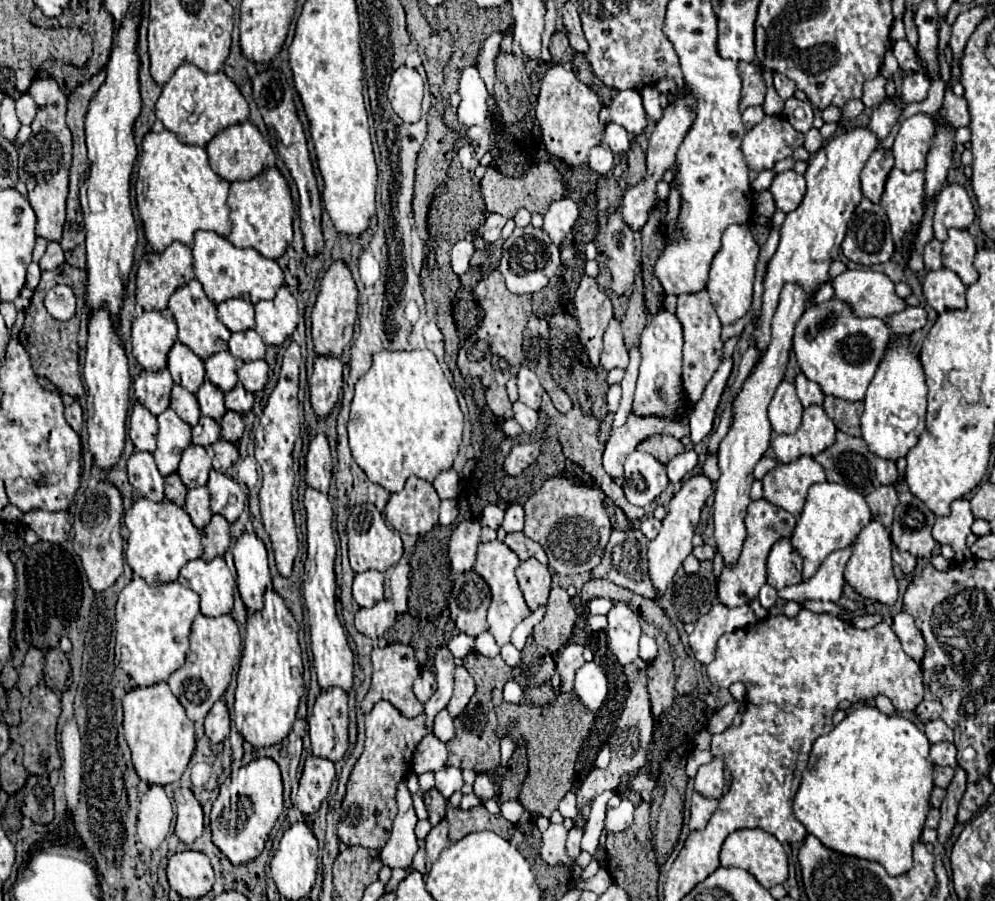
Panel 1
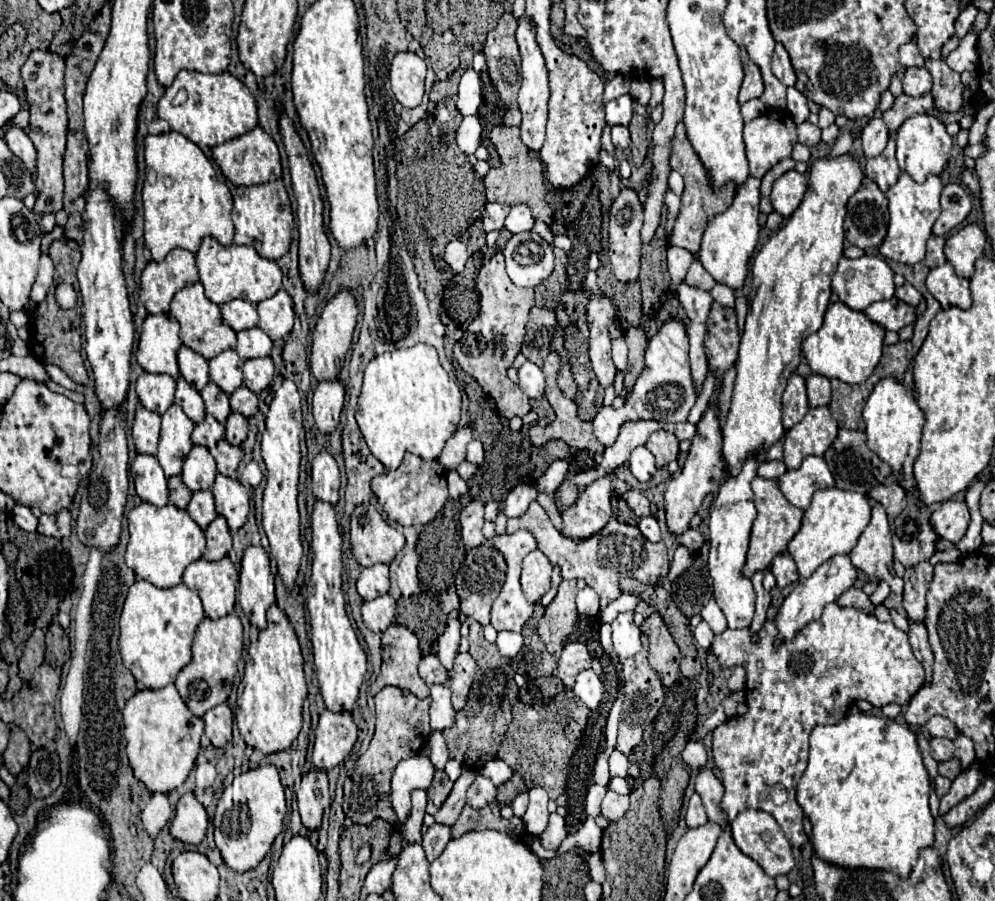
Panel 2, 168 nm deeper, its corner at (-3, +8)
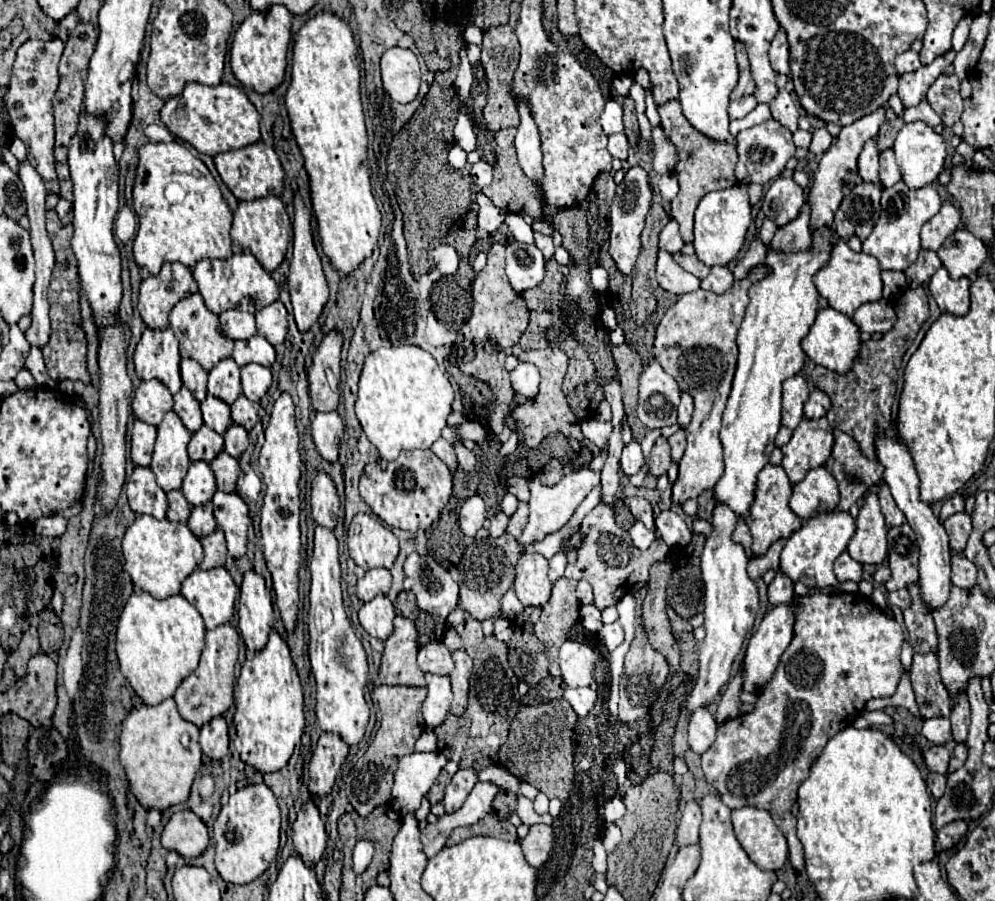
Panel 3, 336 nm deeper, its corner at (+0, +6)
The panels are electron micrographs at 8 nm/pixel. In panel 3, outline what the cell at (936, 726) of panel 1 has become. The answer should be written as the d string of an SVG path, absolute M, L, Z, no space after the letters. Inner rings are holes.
M943 716L923 720L921 734L933 744L949 744L953 740L951 738L951 722L949 722L949 718L943 718Z

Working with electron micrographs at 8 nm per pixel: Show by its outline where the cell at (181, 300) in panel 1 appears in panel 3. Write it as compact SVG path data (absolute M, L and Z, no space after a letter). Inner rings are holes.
M197 292L189 298L183 298L179 300L171 314L169 314L169 324L179 340L179 352L181 352L181 358L193 358L197 360L205 370L211 370L221 358L229 358L233 354L233 340L227 338L221 328L219 328L219 316L209 312L205 302L203 302L203 296Z

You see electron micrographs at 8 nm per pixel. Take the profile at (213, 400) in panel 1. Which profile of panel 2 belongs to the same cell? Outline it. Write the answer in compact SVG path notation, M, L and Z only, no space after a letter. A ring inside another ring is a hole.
M212 382L206 384L206 388L200 392L204 404L206 404L206 414L214 416L216 420L220 420L222 424L226 422L228 414L230 414L230 404L228 404L228 396Z

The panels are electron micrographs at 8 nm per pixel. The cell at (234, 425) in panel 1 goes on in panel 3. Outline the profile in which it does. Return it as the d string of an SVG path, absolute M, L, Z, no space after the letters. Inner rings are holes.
M231 424L231 426L225 430L223 438L225 438L225 452L231 454L233 458L239 458L239 456L245 452L247 444L249 444L249 440L247 440L247 430L245 430L243 426L237 426L237 424Z

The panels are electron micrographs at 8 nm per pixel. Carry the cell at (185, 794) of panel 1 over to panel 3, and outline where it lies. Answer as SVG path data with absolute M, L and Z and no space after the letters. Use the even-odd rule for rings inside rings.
M181 810L171 816L165 824L161 844L167 850L175 850L185 858L199 856L209 844L207 826L193 810Z

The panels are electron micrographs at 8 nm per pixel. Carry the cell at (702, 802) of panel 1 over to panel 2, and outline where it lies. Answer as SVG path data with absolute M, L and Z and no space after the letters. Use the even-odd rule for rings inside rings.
M692 794L690 802L688 802L688 810L686 810L686 824L688 824L688 828L698 828L706 822L708 822L708 818L706 818L702 800L698 794Z

